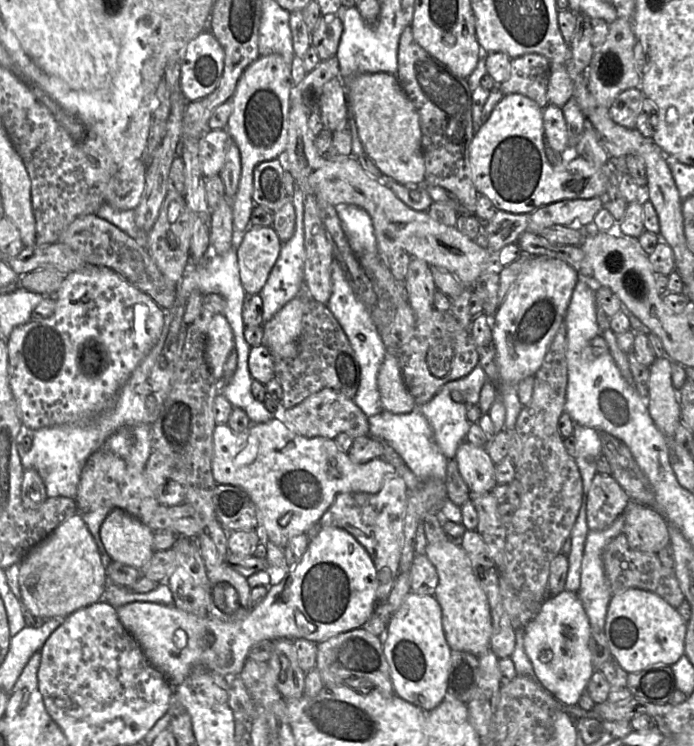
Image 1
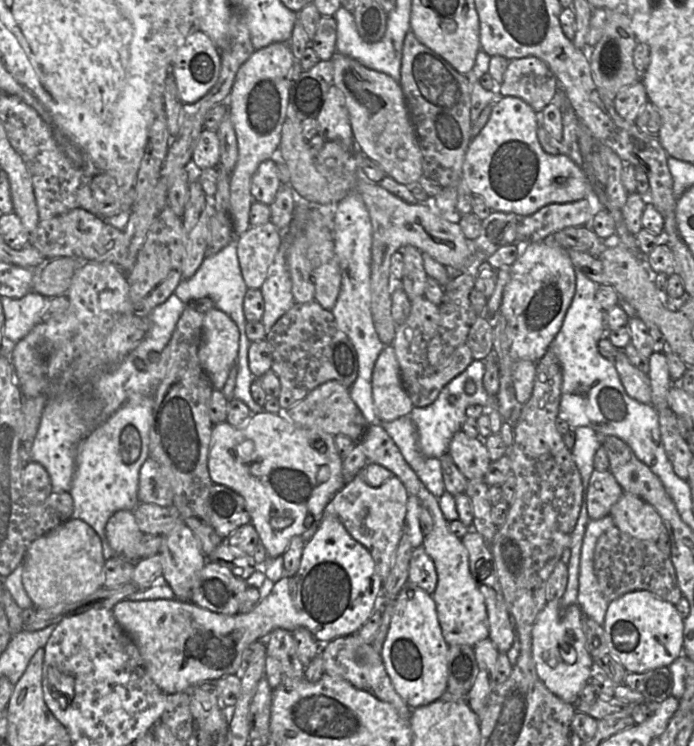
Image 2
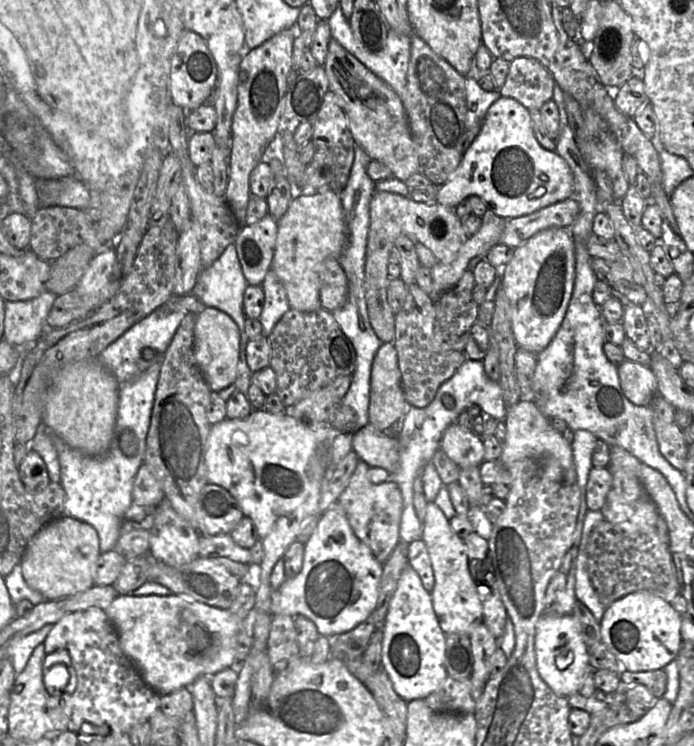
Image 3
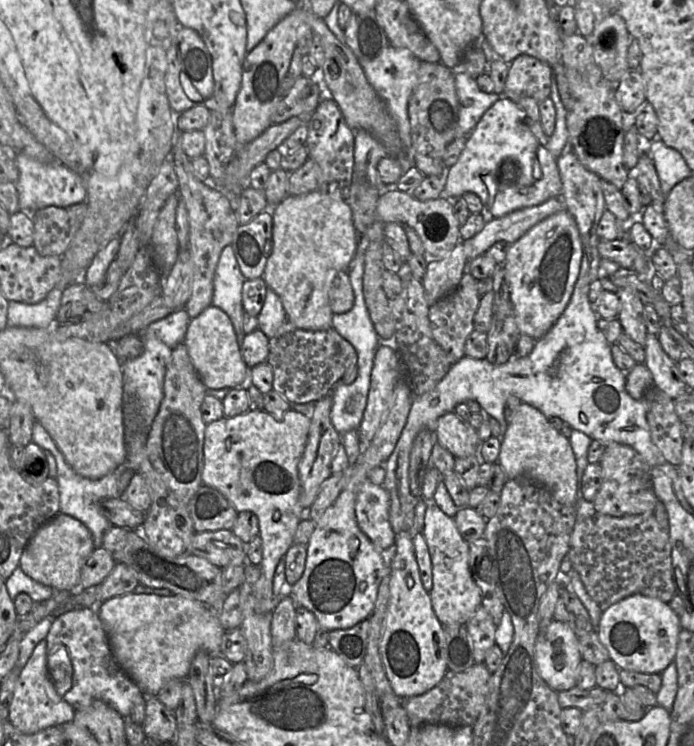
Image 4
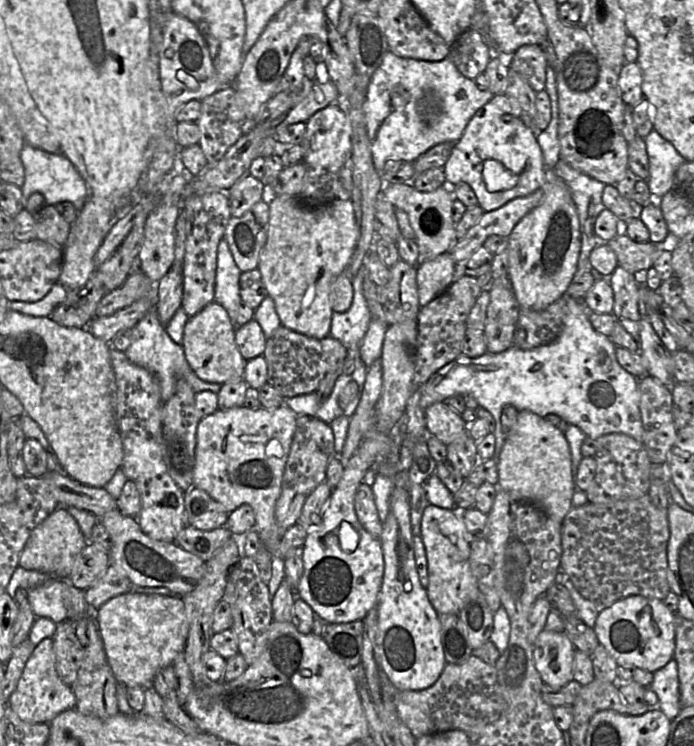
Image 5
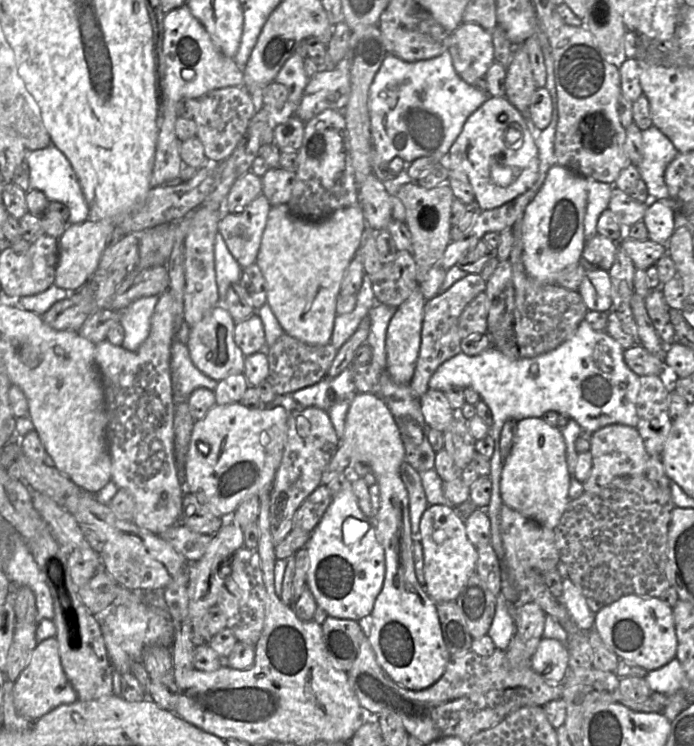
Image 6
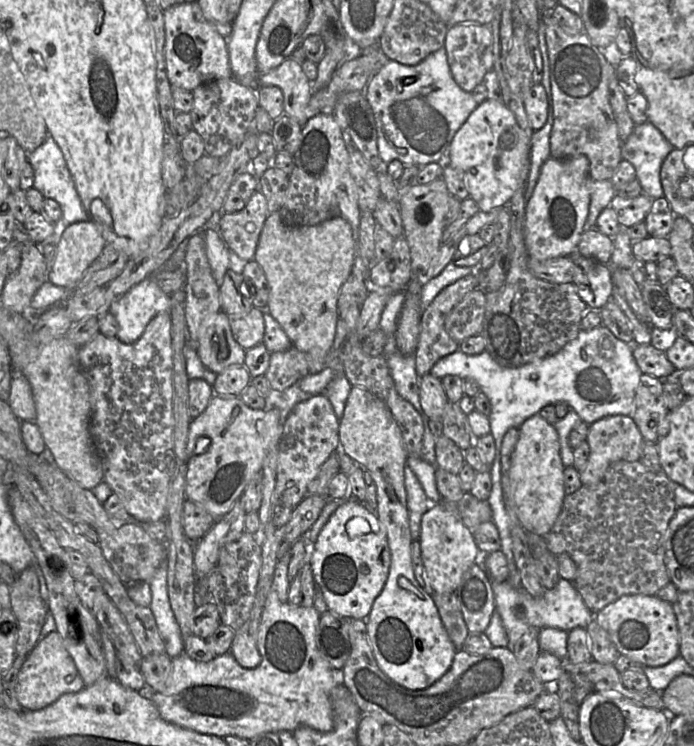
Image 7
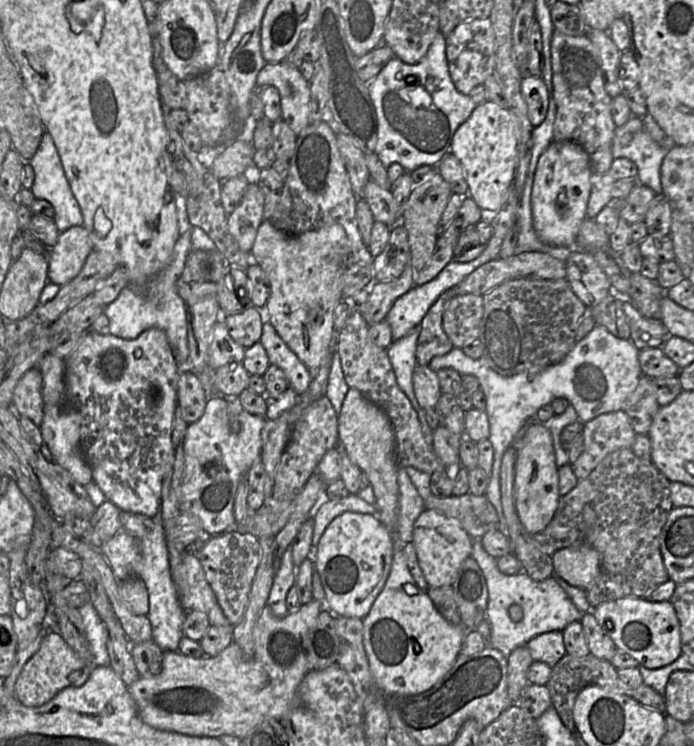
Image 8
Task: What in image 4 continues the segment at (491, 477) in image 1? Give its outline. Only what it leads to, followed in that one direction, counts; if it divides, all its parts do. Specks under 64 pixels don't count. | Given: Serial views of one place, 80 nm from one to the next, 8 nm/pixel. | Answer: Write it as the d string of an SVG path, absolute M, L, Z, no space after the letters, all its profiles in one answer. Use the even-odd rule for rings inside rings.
M448 412L438 419L434 436L435 441L454 457L468 457L479 453L481 441L477 429L454 412Z

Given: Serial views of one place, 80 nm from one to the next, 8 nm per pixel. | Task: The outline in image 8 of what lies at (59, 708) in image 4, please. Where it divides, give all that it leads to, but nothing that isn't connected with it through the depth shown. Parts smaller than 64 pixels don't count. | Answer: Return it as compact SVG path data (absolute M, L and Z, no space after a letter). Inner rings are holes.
M52 630L24 665L16 681L15 697L25 706L42 706L62 689L84 685L95 666L97 665L92 665L81 659L66 643L58 630Z

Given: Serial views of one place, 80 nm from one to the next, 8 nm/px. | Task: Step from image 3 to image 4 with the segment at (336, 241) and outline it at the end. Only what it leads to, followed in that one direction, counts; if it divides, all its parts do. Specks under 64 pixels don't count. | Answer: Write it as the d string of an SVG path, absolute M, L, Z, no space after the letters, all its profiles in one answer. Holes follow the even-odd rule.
M315 190L302 195L287 195L270 210L273 218L272 251L262 278L267 287L280 297L287 321L291 324L309 331L320 331L332 327L334 313L329 305L329 288L338 272L347 272L358 247L358 234L353 224L351 207L341 195L331 195L326 191Z

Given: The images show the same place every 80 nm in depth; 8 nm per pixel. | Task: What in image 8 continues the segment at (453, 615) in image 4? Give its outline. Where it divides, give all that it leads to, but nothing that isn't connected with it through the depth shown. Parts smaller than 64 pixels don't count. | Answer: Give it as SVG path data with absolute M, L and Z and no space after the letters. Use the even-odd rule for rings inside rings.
M425 509L415 520L412 538L419 566L429 588L451 586L462 563L471 557L473 538L457 519L433 509Z

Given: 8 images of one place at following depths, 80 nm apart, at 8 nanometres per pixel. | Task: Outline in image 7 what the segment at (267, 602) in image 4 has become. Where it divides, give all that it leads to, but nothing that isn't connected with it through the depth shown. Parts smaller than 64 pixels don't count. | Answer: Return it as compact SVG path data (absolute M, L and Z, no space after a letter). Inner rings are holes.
M213 394L205 410L191 419L188 429L186 452L188 455L185 496L186 499L203 506L215 519L223 517L232 508L234 502L252 478L261 472L262 464L269 450L276 448L283 431L280 411L277 408L265 411L251 409L239 397L234 395ZM206 437L210 445L204 453L197 454L196 442Z

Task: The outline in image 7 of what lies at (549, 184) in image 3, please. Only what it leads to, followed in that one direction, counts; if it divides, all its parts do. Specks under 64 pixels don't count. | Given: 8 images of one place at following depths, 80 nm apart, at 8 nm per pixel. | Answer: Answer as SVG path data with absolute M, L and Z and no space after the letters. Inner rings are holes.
M486 98L485 100L483 100L481 103L477 105L477 107L468 116L467 120L456 132L455 136L452 139L450 147L448 149L448 154L445 161L453 168L460 170L463 173L464 179L466 181L466 188L469 192L469 197L476 202L480 211L488 212L496 207L502 207L507 205L507 203L514 195L516 190L519 187L521 187L523 184L525 184L525 189L526 189L526 183L527 183L527 178L530 169L530 139L525 133L525 131L520 128L513 112L503 103L503 101Z

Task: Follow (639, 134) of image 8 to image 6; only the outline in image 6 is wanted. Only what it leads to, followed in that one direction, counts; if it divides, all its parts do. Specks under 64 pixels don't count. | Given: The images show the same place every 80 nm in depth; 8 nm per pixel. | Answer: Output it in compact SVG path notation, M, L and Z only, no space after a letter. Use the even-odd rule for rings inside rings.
M657 127L641 131L642 159L636 165L647 186L650 199L668 199L669 192L664 173L669 163L678 155L678 151Z

